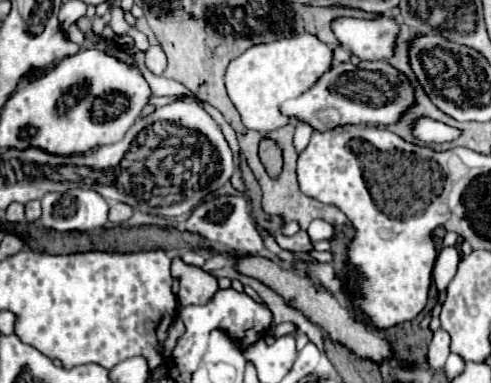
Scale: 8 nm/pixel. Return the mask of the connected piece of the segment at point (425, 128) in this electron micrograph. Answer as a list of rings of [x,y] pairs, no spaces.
[[[419,117],[413,123],[413,137],[417,141],[421,141],[423,145],[455,141],[459,135],[461,135],[461,129],[451,127],[451,125],[445,125],[441,121],[431,119],[431,117]]]

